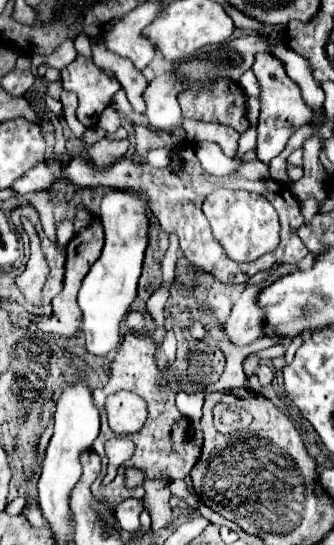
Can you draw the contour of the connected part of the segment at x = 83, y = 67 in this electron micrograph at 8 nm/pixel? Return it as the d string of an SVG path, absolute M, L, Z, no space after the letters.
M77 55L77 59L61 71L61 87L77 93L77 119L85 127L97 125L101 111L109 107L113 95L121 89L119 81L97 69L87 55Z

